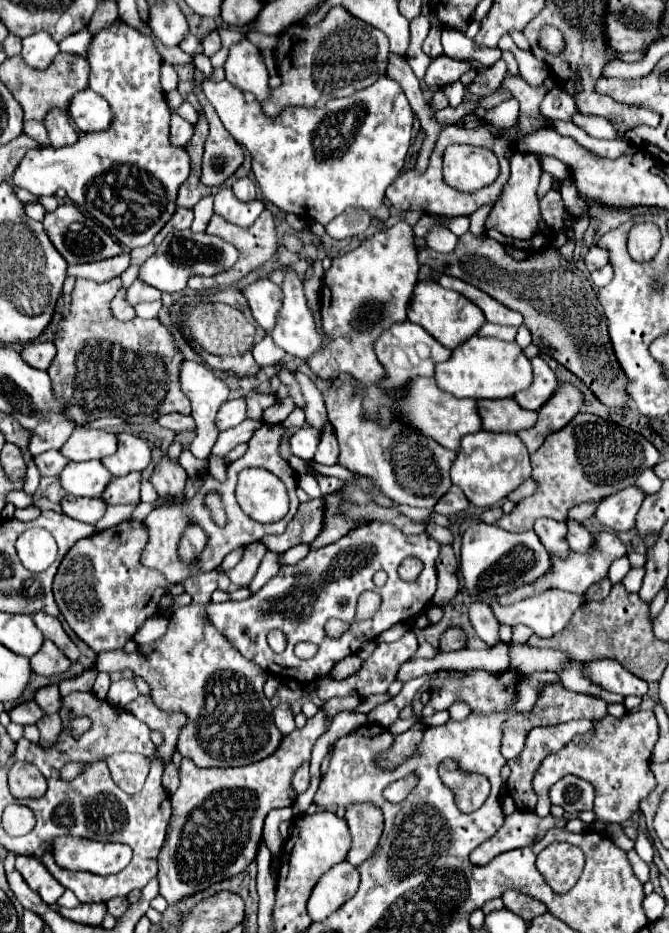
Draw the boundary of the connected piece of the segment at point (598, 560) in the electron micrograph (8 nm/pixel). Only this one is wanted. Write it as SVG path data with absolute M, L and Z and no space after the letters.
M598 531L594 533L594 545L592 545L592 551L586 551L586 553L576 553L572 551L572 555L568 555L568 559L556 559L556 555L552 555L552 563L556 563L556 567L552 567L552 575L544 575L544 579L536 579L536 583L530 583L528 587L518 587L516 591L510 591L508 595L500 595L498 603L502 605L512 605L524 597L530 597L530 595L536 595L536 593L542 593L546 589L562 589L562 591L570 591L570 593L576 593L576 595L584 595L584 591L604 579L608 575L608 567L614 559L618 557L624 557L626 555L626 545L610 531Z

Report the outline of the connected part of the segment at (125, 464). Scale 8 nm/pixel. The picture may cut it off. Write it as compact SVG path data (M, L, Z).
M118 433L116 435L120 441L120 449L116 455L104 457L104 467L114 475L114 477L124 477L130 471L142 471L150 463L150 449L148 445L130 433Z

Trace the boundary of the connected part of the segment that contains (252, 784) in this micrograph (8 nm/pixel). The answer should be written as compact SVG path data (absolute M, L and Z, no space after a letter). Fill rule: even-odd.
M360 697L328 699L302 729L294 729L290 735L284 735L276 755L270 755L260 763L234 769L200 769L192 761L182 759L180 787L170 797L172 819L164 847L158 855L160 895L170 905L186 895L210 887L216 881L242 873L250 865L250 861L256 857L268 811L288 807L296 799L296 793L290 787L292 773L302 761L310 759L316 739L330 729L334 715L340 711L352 711L358 707L358 703Z

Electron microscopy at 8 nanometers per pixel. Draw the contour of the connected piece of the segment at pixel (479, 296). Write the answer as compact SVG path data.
M442 275L438 279L438 283L446 289L454 289L458 293L462 293L464 297L468 297L470 301L474 301L486 315L486 321L490 323L498 323L498 325L512 325L512 327L520 327L522 325L522 315L504 307L502 303L498 303L496 299L492 299L490 295L484 295L484 291L472 287L470 283L464 283L462 279L450 277L450 275Z

